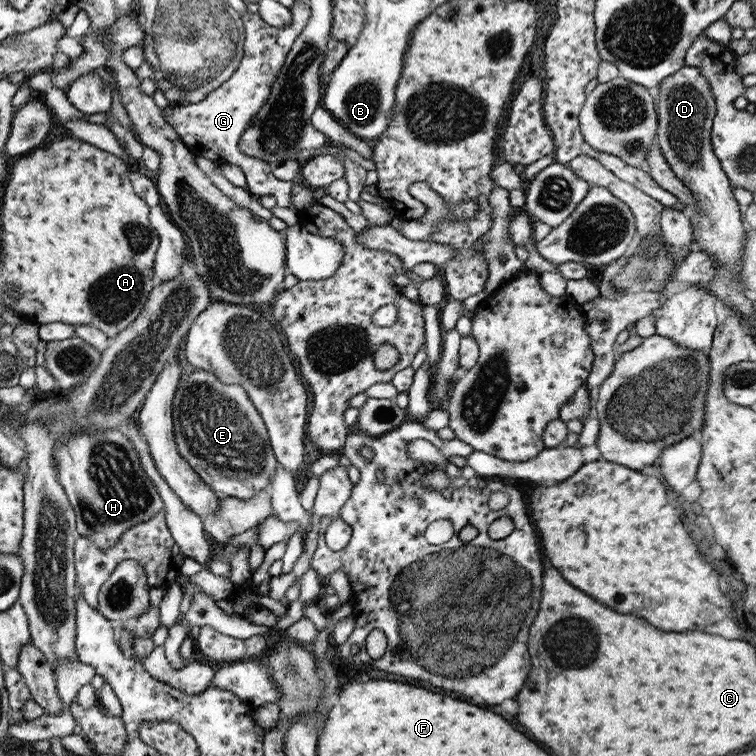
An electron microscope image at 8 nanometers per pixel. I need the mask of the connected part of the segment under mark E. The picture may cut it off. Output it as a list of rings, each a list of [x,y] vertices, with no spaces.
[[[193,369],[179,378],[171,412],[179,456],[211,490],[245,500],[266,489],[278,463],[269,446],[264,422],[243,386],[223,384],[211,372]]]

